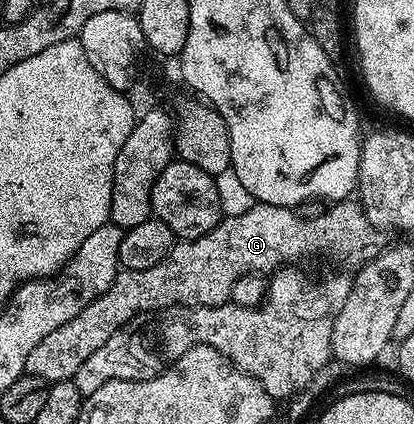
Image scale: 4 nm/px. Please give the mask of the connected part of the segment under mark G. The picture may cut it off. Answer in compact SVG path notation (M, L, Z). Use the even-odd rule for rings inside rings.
M349 197L343 201L336 201L325 215L317 219L303 219L302 216L290 207L279 207L269 203L253 202L246 213L237 215L224 215L210 233L206 233L197 239L186 239L178 241L170 249L168 256L158 265L151 269L134 269L133 271L119 270L106 293L102 293L78 317L70 317L66 325L58 325L54 333L42 337L38 346L26 357L24 366L27 374L34 377L42 377L49 385L61 383L64 379L75 380L78 369L86 362L86 357L91 357L97 349L102 349L114 333L125 330L128 322L135 317L139 311L155 313L163 307L220 307L223 303L229 302L234 289L234 281L243 275L255 275L257 273L275 273L281 267L299 264L299 259L307 255L329 255L336 263L345 263L348 269L356 269L368 263L374 256L380 254L386 246L385 232L375 227L366 217L362 205L355 198Z

